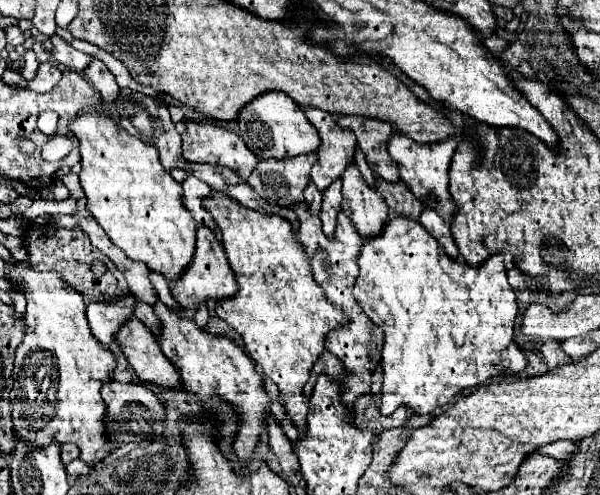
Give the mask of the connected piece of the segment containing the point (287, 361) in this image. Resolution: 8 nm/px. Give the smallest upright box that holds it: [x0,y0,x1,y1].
[205,192,349,436]

